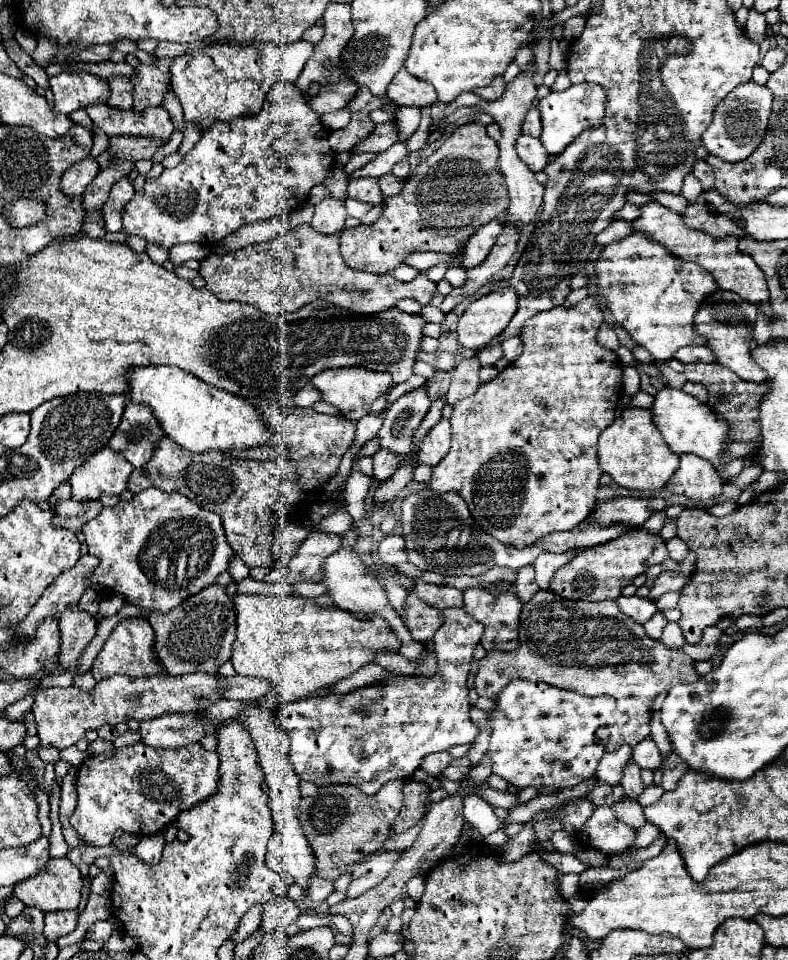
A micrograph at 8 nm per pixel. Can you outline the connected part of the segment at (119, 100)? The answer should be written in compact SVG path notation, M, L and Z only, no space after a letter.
M128 77L110 79L110 97L106 105L114 109L132 109L132 85Z

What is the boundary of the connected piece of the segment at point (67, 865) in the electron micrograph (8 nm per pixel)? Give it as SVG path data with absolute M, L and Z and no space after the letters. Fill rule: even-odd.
M50 859L46 873L28 877L22 885L14 887L14 895L28 907L38 907L44 913L76 909L80 903L82 877L70 859Z

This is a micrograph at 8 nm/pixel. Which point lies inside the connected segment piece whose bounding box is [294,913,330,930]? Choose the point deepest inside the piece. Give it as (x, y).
(302, 921)

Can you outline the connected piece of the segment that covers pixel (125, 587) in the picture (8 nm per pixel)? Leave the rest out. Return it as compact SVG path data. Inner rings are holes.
M150 487L134 495L132 501L118 501L114 507L104 507L92 521L82 527L86 535L88 553L100 559L94 573L88 577L88 587L96 593L114 591L122 595L124 603L140 607L140 615L148 619L154 611L168 613L186 601L190 595L216 583L220 573L228 571L228 563L234 553L224 537L222 521L216 513L200 509L188 497L180 493L166 493L162 489Z

